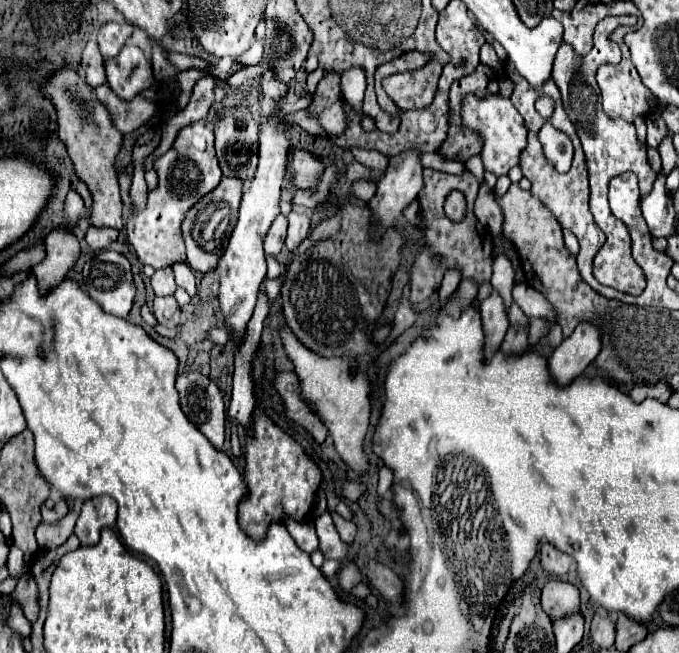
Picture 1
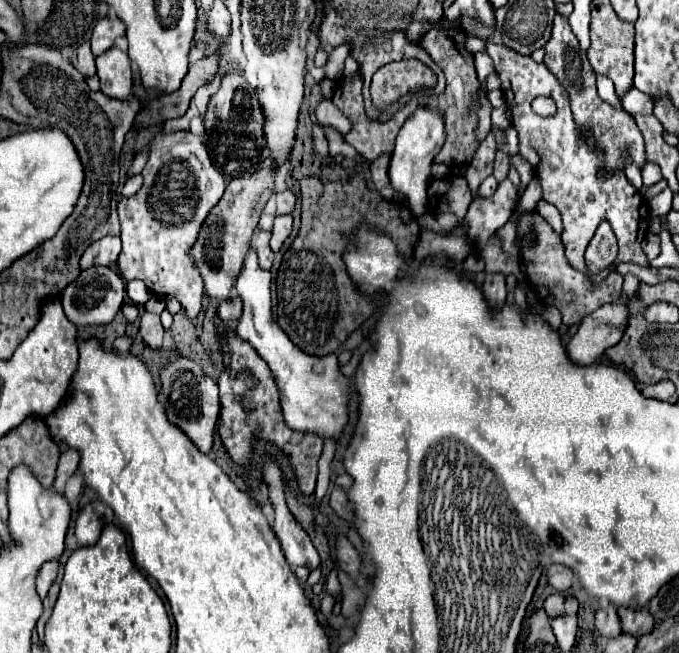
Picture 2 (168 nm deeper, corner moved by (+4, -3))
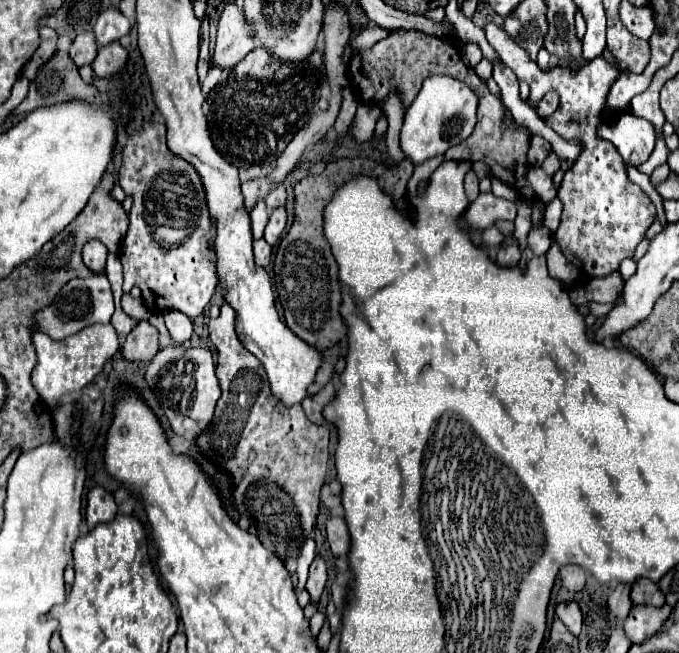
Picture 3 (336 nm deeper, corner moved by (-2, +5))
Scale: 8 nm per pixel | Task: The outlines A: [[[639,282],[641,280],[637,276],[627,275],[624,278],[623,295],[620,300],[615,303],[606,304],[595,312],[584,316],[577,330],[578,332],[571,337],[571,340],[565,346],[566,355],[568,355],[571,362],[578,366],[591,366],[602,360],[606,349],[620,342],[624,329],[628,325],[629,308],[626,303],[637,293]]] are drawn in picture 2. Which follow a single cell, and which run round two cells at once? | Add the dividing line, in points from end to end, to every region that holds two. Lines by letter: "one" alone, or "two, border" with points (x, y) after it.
A: one

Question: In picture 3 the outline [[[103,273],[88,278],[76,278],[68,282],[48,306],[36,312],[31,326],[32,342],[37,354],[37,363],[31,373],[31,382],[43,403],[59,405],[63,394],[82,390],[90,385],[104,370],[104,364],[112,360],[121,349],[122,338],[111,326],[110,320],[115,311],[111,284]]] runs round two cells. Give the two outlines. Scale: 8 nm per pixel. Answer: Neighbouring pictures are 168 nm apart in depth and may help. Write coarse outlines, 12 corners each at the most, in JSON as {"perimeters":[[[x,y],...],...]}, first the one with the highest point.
{"perimeters":[[[104,272],[71,280],[35,313],[31,331],[61,341],[109,324]],[[110,323],[61,341],[33,331],[43,403],[82,390],[121,349]]]}

